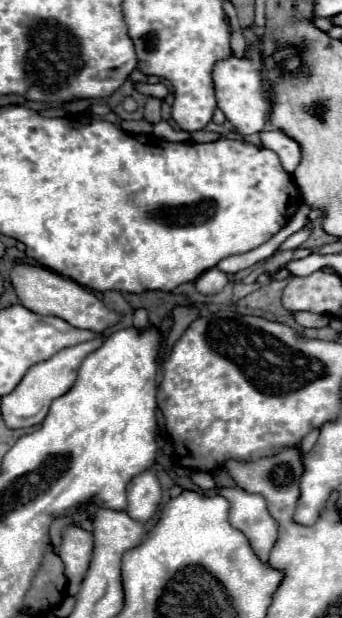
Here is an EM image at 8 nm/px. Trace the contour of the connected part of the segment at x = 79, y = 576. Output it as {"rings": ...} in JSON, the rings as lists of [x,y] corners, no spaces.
{"rings":[[[66,526],[62,530],[62,544],[58,550],[58,556],[64,562],[64,576],[66,576],[66,592],[76,594],[80,588],[80,582],[84,580],[84,574],[90,566],[94,548],[94,538],[90,532],[78,528],[78,526]]]}

